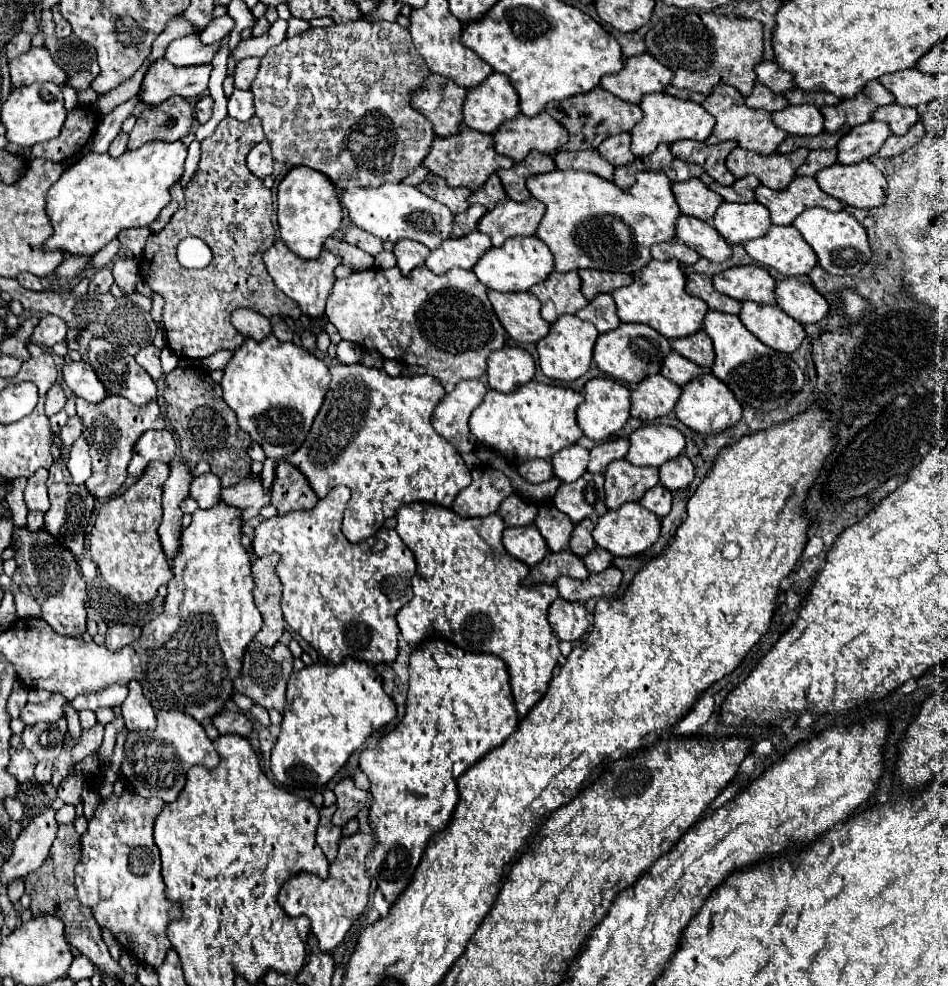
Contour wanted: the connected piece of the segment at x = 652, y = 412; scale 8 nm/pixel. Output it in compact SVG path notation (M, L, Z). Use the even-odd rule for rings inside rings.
M656 373L640 381L638 387L632 391L630 415L642 421L654 421L658 417L664 417L674 409L680 393L682 389L676 383Z

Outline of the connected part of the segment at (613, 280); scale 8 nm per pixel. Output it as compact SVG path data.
M580 269L578 273L582 279L582 293L588 301L592 301L598 293L612 293L614 289L632 283L632 275L624 273L594 271L594 269Z

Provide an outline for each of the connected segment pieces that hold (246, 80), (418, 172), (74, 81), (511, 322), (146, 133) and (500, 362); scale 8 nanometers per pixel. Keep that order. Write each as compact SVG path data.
M252 57L236 63L236 69L234 69L234 87L236 89L250 89L252 79L256 77L258 67L260 67L260 59L252 59Z
M418 166L416 170L409 176L403 179L403 183L411 186L418 186L426 177L431 174L428 169L423 166Z
M50 21L40 23L40 29L46 37L46 49L52 55L54 63L62 67L68 75L68 83L76 91L84 91L90 87L94 77L100 73L96 53L84 41L70 35L66 39L56 39L54 31L50 29Z
M488 291L488 299L504 329L518 343L538 343L548 335L550 323L540 317L540 301L530 291Z
M172 97L160 107L148 107L130 133L128 149L138 149L150 141L178 141L190 131L192 121L194 109L184 97Z
M504 345L488 357L488 385L490 389L508 393L516 387L532 381L534 359L532 355L516 345Z

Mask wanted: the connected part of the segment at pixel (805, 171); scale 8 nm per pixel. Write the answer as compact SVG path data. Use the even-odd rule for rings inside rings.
M818 149L818 151L810 151L806 163L798 169L798 175L816 175L820 169L830 167L836 163L836 149Z

